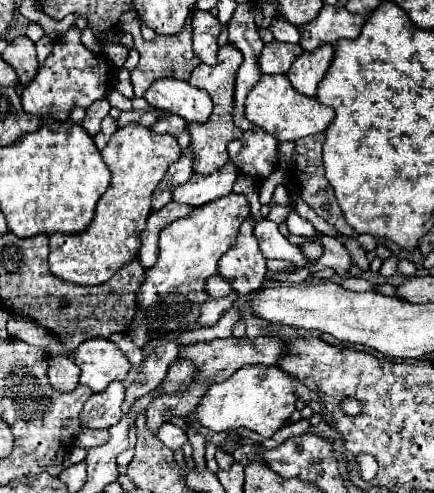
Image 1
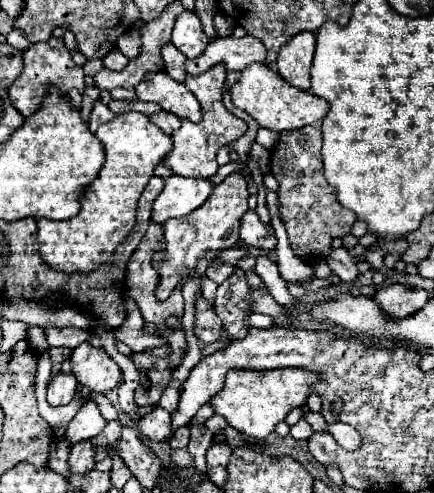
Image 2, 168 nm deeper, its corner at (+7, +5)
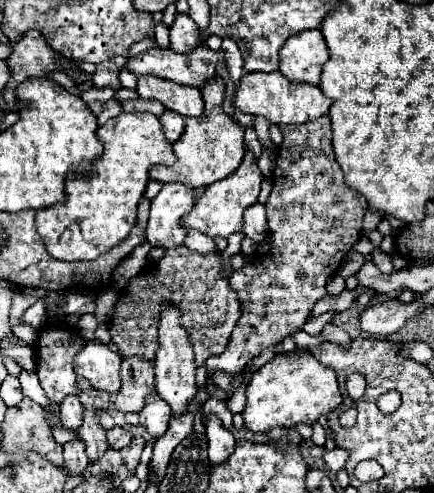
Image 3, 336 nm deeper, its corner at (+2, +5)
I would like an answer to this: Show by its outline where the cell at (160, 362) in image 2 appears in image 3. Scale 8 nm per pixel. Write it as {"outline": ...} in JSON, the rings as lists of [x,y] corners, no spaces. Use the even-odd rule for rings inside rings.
{"outline":[[[123,357],[121,379],[123,387],[115,397],[115,407],[123,413],[139,413],[145,399],[155,393],[155,361],[143,357]]]}

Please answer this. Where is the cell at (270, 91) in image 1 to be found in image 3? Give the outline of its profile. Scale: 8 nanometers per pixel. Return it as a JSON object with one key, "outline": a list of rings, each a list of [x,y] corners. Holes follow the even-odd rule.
{"outline":[[[273,71],[273,73],[243,73],[239,89],[235,93],[235,105],[243,113],[261,115],[267,121],[281,125],[281,123],[307,123],[327,115],[331,99],[325,97],[317,85],[293,83],[285,79],[279,71]]]}

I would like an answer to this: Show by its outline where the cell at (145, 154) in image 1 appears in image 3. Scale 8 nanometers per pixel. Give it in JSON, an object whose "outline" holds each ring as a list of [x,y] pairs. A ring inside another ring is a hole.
{"outline":[[[121,113],[115,119],[109,119],[103,127],[97,129],[97,137],[103,143],[103,155],[95,163],[97,175],[89,177],[69,177],[65,183],[67,199],[65,203],[57,203],[49,209],[37,211],[35,225],[37,231],[49,251],[51,257],[59,261],[93,261],[101,253],[107,253],[113,249],[113,245],[119,245],[129,231],[133,229],[137,221],[137,203],[141,201],[145,187],[149,183],[149,169],[157,163],[161,165],[173,165],[175,163],[175,153],[171,149],[171,143],[165,139],[161,123],[157,117],[149,113]]]}

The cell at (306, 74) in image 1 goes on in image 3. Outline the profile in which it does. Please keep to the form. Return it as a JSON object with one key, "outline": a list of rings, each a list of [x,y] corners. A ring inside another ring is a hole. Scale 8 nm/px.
{"outline":[[[319,29],[291,35],[279,51],[279,71],[297,83],[319,85],[323,63],[327,61],[327,45]]]}

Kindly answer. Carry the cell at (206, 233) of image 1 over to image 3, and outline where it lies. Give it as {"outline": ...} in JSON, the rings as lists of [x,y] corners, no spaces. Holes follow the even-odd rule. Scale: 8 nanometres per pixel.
{"outline":[[[245,151],[245,157],[243,157],[243,163],[239,165],[239,169],[235,169],[229,177],[209,185],[205,195],[201,195],[199,201],[195,203],[195,207],[191,209],[191,213],[181,219],[181,225],[185,229],[197,229],[209,237],[227,239],[233,233],[241,233],[243,231],[243,211],[247,207],[251,207],[253,203],[257,203],[257,197],[261,191],[261,179],[263,177],[257,167],[257,157],[251,151]]]}

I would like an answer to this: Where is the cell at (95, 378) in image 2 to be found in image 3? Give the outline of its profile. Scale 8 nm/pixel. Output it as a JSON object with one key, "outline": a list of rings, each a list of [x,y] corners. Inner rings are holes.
{"outline":[[[89,341],[77,353],[73,361],[73,369],[79,377],[85,377],[91,381],[93,389],[117,393],[121,389],[121,375],[119,375],[121,355],[113,353],[107,345],[99,341]]]}

